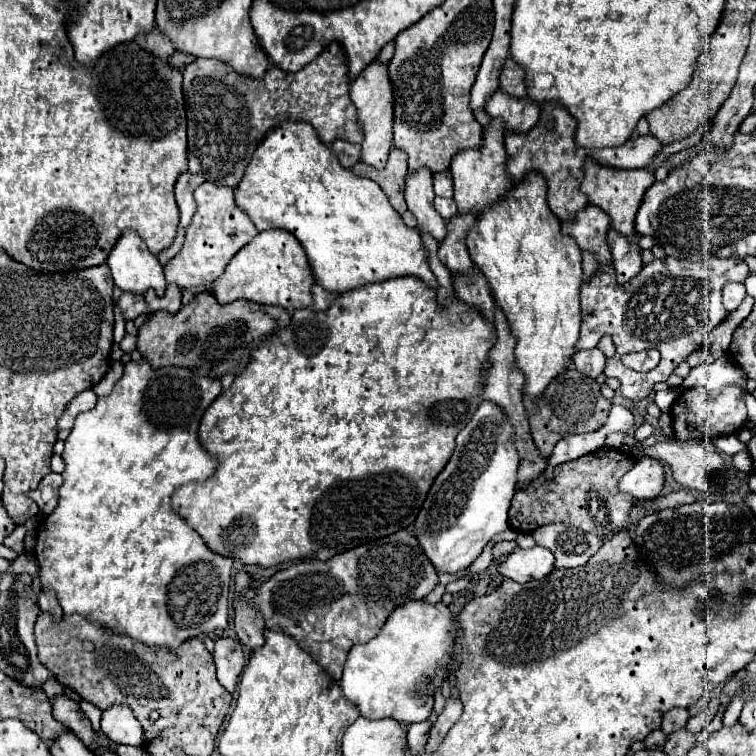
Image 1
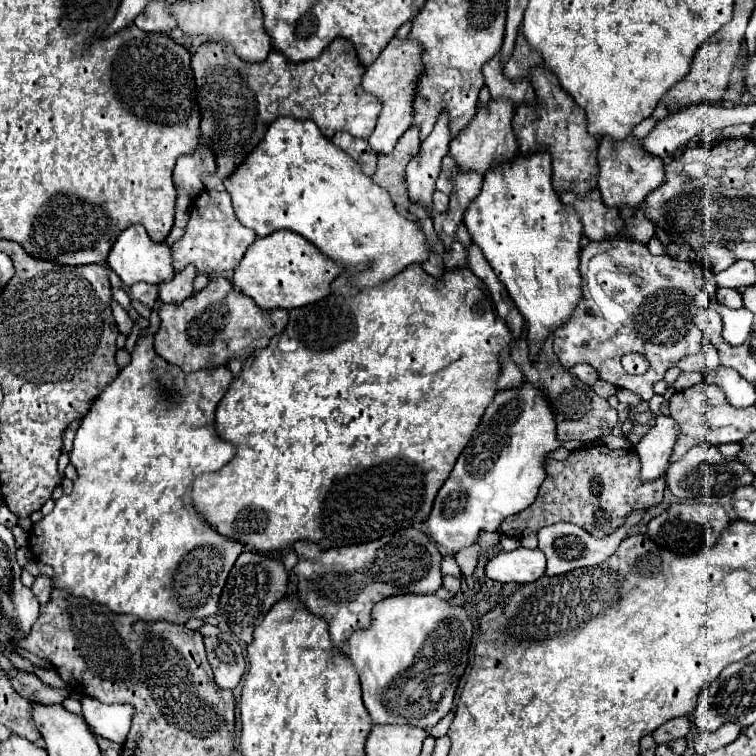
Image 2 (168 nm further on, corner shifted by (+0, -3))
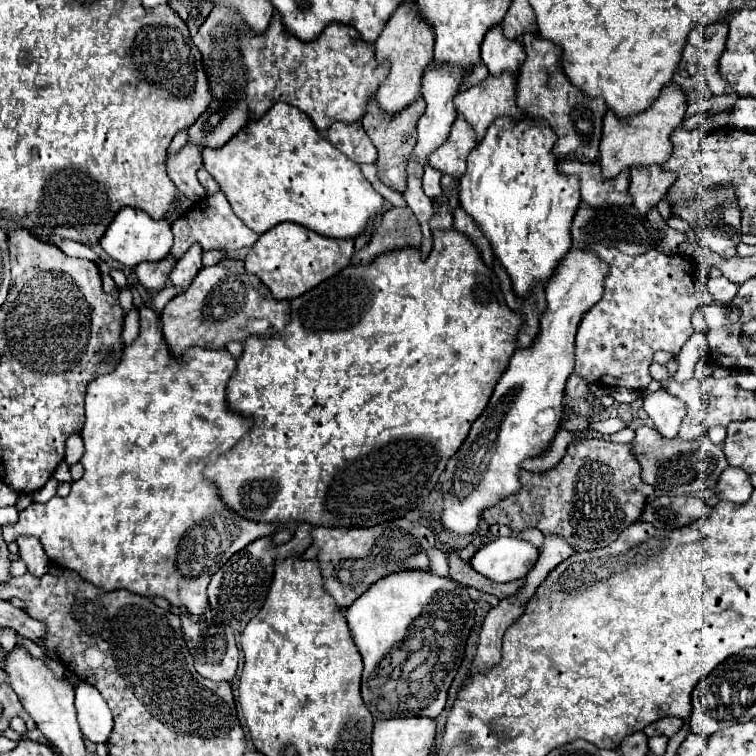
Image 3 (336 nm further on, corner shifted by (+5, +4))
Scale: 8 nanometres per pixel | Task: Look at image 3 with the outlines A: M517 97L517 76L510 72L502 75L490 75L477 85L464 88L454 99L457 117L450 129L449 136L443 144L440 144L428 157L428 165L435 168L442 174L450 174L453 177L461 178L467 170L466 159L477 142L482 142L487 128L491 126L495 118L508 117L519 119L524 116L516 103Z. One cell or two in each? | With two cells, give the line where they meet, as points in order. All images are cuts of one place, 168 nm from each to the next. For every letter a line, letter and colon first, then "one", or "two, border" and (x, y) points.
A: two, border (457, 112), (471, 128), (476, 142)

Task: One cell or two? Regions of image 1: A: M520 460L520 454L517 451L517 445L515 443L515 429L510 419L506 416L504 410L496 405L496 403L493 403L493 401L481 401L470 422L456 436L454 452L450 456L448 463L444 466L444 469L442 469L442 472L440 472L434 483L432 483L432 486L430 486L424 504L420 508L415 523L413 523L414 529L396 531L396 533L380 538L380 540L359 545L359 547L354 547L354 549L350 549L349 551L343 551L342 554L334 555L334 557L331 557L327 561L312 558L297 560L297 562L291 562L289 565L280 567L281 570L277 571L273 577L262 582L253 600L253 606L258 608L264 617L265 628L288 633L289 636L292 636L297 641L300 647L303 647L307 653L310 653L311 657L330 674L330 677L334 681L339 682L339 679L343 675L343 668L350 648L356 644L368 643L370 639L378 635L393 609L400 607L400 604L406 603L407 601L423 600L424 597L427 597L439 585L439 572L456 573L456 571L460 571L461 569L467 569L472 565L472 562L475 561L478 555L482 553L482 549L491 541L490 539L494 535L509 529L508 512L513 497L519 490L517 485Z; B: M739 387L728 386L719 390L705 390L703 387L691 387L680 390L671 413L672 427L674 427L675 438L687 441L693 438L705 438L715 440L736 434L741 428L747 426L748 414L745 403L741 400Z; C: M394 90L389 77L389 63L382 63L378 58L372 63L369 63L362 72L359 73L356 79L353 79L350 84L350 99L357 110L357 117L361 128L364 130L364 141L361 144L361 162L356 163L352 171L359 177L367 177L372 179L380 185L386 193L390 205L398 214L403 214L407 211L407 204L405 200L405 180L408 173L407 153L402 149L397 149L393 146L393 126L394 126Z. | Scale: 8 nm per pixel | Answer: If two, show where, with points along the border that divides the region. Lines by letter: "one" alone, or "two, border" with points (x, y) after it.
A: two, border (412, 530), (423, 553), (438, 572)
B: one
C: two, border (393, 146), (389, 150), (385, 165), (381, 169), (366, 162), (361, 162)

